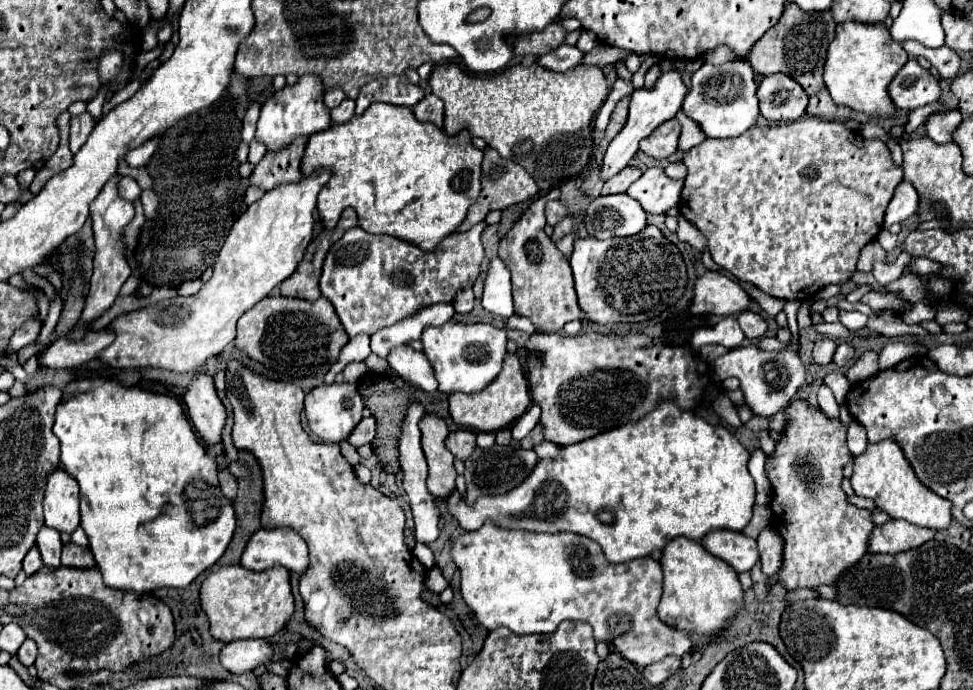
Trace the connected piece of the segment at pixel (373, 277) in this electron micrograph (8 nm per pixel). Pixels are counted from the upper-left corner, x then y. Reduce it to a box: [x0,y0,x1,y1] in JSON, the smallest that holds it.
[319,223,485,337]

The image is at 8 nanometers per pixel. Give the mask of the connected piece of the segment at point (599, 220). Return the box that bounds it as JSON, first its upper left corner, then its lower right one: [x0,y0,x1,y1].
[587,193,647,239]

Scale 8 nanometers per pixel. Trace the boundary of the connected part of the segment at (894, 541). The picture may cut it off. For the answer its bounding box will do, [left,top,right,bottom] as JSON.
[869,521,933,555]

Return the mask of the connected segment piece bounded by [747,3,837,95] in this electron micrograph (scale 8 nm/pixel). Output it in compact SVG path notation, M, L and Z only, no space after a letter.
M787 3L785 13L781 15L781 21L777 21L777 25L773 25L773 29L769 29L765 37L757 41L757 45L753 45L747 61L759 75L785 73L793 77L805 89L807 95L819 93L821 87L825 87L823 65L825 65L827 45L829 41L833 41L833 35L835 35L835 27L837 23L833 21L831 11L805 13L795 3Z

